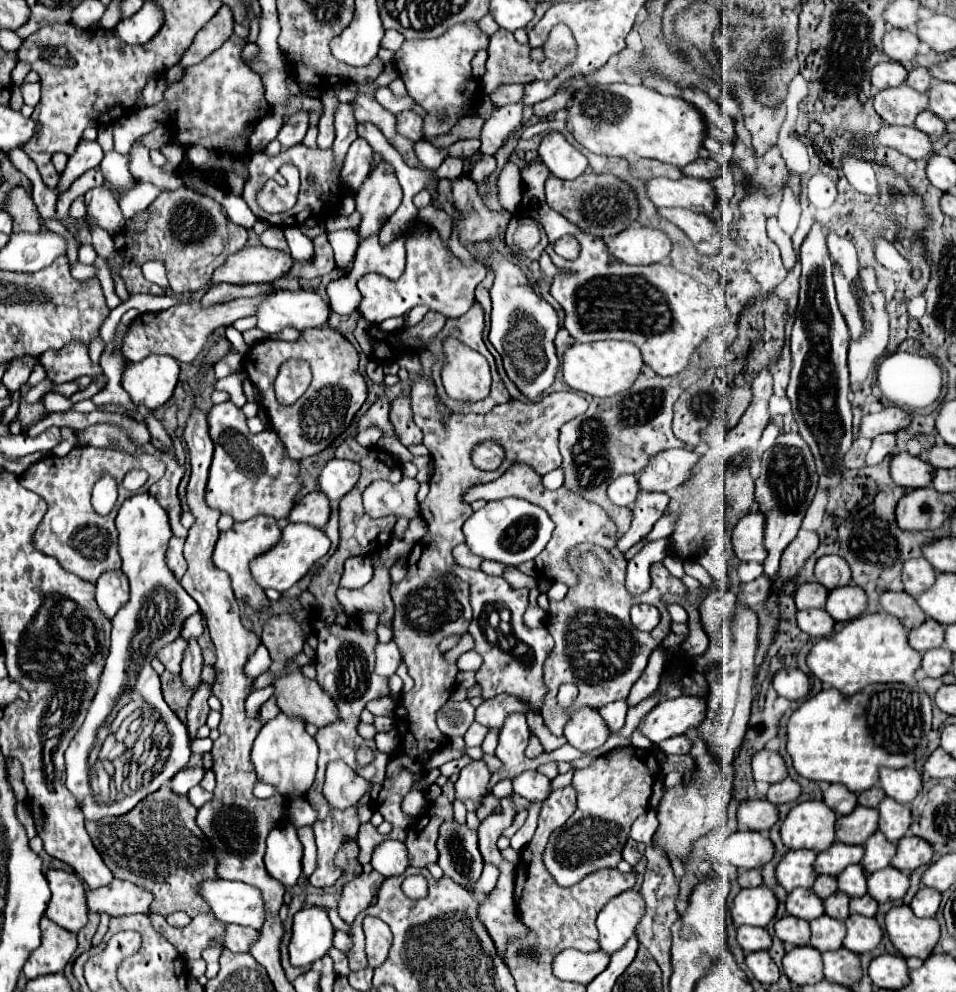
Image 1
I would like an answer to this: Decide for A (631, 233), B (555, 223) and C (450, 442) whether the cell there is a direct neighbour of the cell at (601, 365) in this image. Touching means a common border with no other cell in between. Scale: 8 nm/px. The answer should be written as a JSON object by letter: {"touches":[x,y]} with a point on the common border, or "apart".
{"A":"apart","B":{"touches":[616,339]},"C":{"touches":[578,391]}}

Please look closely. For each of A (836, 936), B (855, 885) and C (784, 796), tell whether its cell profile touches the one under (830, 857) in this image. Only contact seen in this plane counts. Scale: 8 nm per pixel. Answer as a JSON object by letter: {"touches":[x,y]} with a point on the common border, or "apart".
{"A":"apart","B":{"touches":[846,868]},"C":"apart"}

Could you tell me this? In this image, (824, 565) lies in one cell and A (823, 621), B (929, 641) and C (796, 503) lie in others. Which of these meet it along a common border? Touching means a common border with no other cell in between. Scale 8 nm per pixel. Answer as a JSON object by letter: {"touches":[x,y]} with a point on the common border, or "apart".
{"A":"apart","B":"apart","C":"apart"}

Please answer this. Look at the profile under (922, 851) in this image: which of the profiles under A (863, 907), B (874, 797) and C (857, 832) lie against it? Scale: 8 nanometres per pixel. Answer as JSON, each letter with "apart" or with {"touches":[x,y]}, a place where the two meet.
{"A":"apart","B":"apart","C":"apart"}

